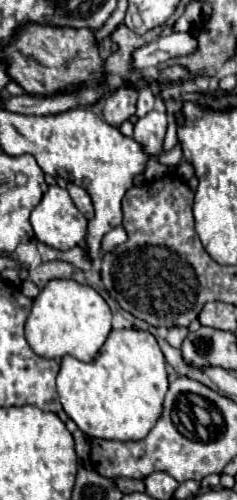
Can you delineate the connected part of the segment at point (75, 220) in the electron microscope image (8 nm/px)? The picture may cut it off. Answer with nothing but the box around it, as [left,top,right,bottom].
[30,186,88,250]

